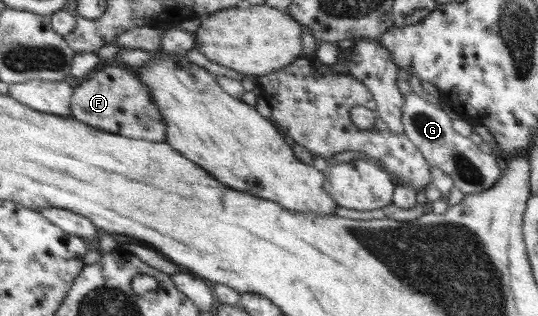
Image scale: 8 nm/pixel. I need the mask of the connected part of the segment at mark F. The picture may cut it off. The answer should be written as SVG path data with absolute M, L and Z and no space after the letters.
M103 67L74 89L75 95L70 107L71 116L79 121L129 138L154 142L166 141L168 131L160 106L156 104L148 85L140 80L139 74L130 71L128 67Z

